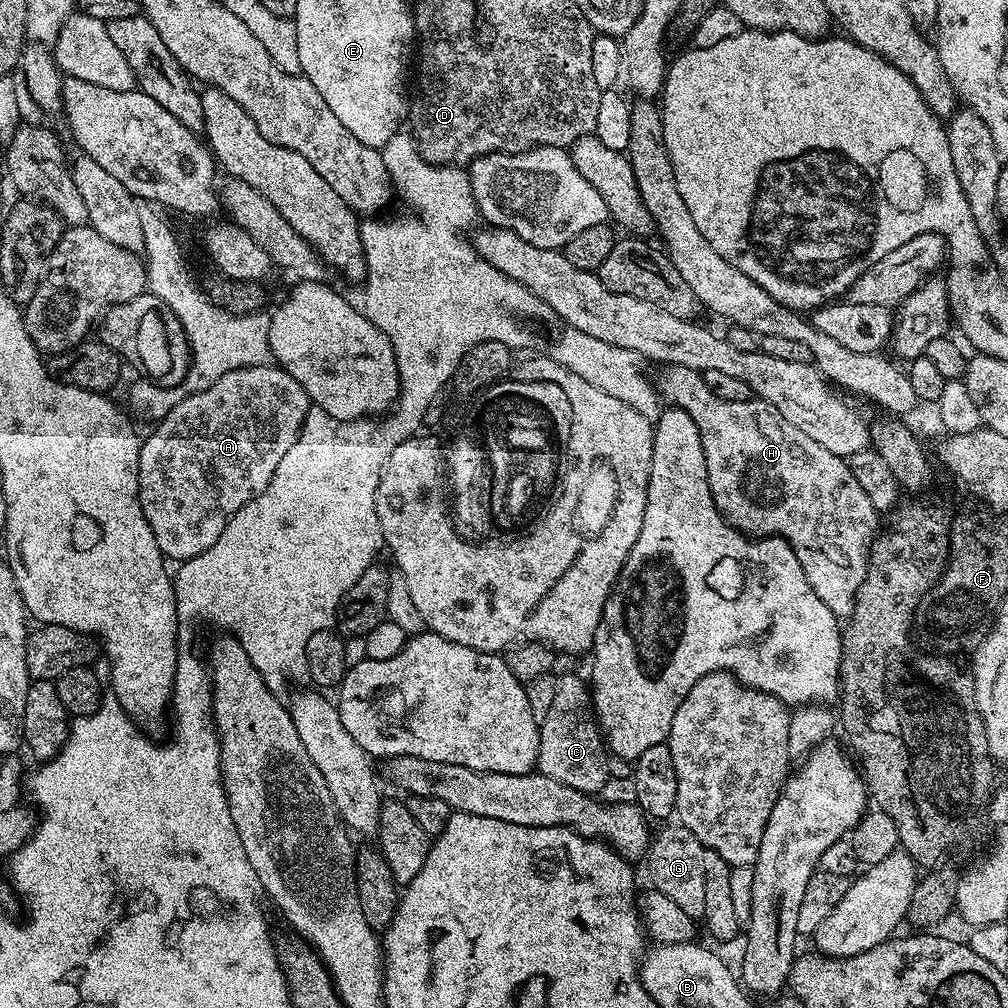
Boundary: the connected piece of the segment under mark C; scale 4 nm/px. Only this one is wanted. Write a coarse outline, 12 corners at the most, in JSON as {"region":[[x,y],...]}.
{"region":[[557,682],[535,767],[595,793],[610,756],[589,685]]}

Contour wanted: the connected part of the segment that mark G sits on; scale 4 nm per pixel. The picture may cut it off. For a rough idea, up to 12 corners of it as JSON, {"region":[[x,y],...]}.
{"region":[[679,822],[651,837],[651,887],[703,921],[705,847]]}

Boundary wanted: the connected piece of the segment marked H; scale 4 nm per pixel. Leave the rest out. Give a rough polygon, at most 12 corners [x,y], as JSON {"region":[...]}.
{"region":[[704,373],[656,390],[700,431],[718,510],[781,536],[838,618],[878,513],[845,457]]}

